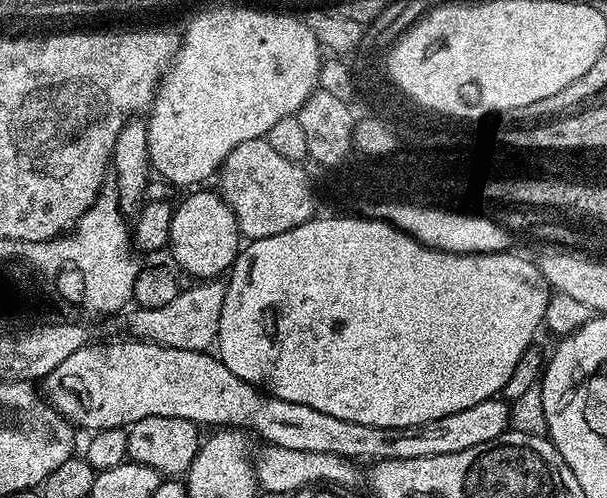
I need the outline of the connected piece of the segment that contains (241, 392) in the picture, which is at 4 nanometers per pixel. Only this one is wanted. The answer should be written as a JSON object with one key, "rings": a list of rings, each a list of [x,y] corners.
{"rings":[[[137,338],[114,340],[111,344],[86,344],[76,350],[76,354],[64,358],[64,362],[60,362],[60,366],[56,366],[56,370],[52,370],[52,374],[48,374],[45,380],[41,381],[40,388],[45,399],[59,414],[79,429],[90,428],[91,433],[105,428],[129,426],[140,422],[140,418],[184,418],[199,426],[214,424],[210,426],[245,430],[250,434],[255,432],[262,442],[275,444],[284,450],[308,450],[308,454],[336,454],[355,462],[456,454],[459,450],[480,446],[480,442],[492,442],[492,438],[500,438],[500,434],[504,434],[511,427],[511,405],[502,398],[476,402],[476,406],[468,406],[468,410],[456,410],[456,414],[444,414],[444,418],[403,428],[344,422],[344,418],[320,414],[320,410],[312,410],[312,406],[300,406],[300,402],[284,402],[255,388],[254,385],[236,378],[236,374],[232,374],[232,370],[228,370],[228,366],[224,366],[224,362],[209,351],[165,348],[163,344],[151,344],[149,340]]]}

